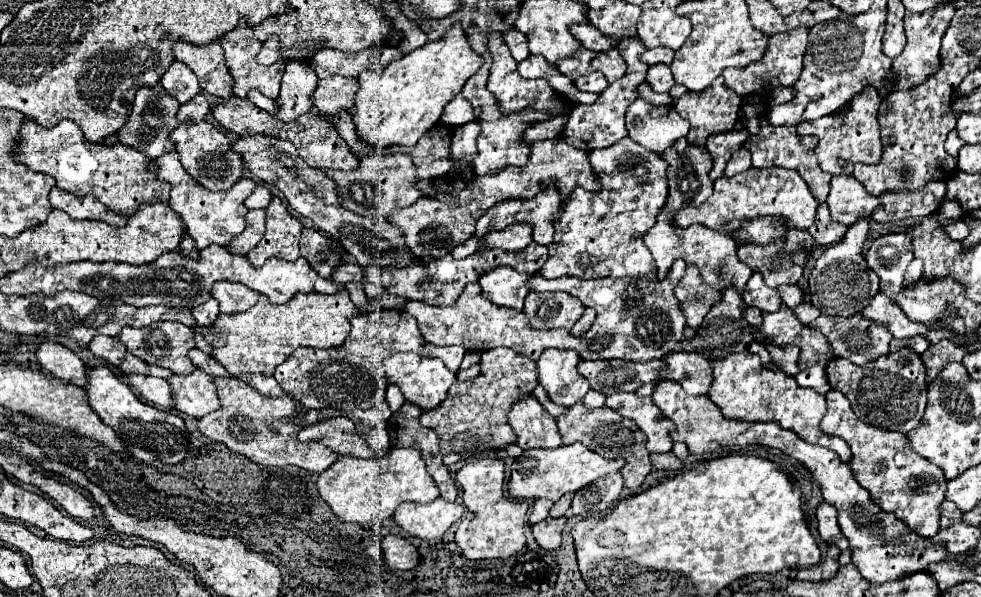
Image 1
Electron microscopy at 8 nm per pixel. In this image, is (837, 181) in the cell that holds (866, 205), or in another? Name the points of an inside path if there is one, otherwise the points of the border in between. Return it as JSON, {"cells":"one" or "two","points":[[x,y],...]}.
{"cells":"one","points":[[850,196]]}

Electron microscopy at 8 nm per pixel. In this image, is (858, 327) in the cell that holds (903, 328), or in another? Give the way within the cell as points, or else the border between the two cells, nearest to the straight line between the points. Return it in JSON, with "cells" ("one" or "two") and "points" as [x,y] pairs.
{"cells":"two","points":[[860,313],[864,318],[867,318],[868,320],[875,322],[876,324],[884,325],[884,328],[888,329],[888,332],[890,332],[893,339]]}

